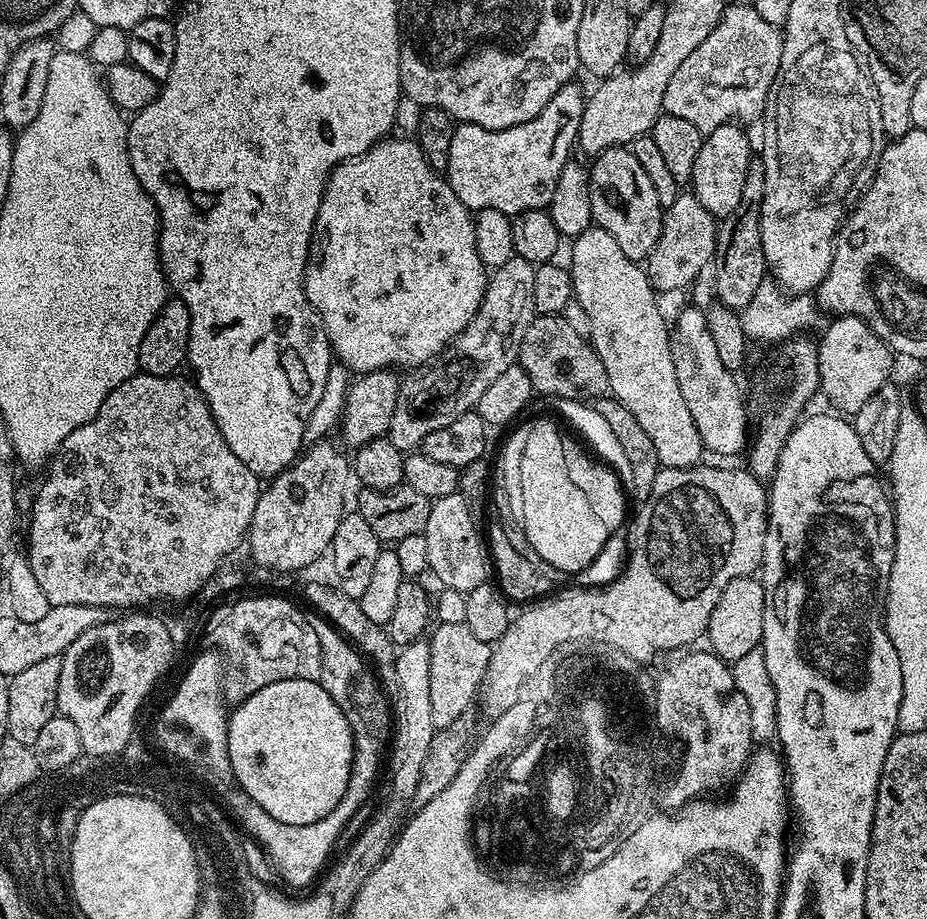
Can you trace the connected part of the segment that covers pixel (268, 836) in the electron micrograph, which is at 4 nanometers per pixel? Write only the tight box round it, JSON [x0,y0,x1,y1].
[230,792,356,880]

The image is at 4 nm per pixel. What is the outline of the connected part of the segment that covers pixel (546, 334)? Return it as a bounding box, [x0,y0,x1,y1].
[518,314,609,402]

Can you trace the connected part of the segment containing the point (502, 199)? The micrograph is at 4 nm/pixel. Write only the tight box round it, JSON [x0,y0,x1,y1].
[446,84,586,218]

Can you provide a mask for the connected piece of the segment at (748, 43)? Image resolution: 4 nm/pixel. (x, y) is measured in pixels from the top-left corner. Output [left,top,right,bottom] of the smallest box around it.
[663,3,784,133]

